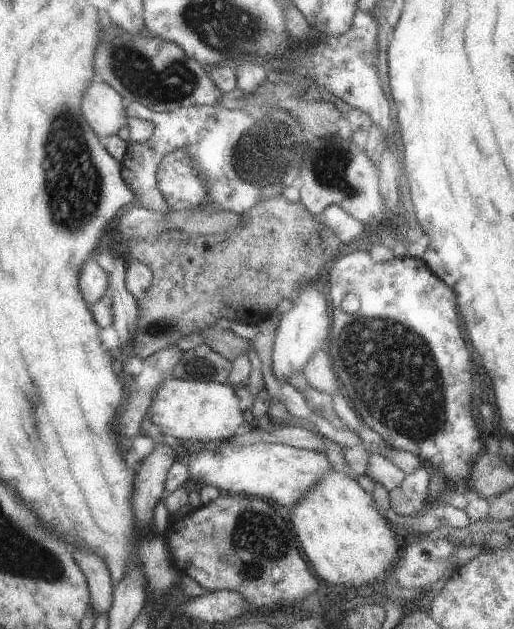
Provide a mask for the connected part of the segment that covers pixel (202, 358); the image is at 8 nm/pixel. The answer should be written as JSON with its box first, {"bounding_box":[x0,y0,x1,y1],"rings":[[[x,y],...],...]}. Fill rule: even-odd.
{"bounding_box":[170,344,229,384],"rings":[[[200,344],[182,353],[170,376],[181,380],[225,384],[229,371],[229,361],[214,353],[207,345]]]}

